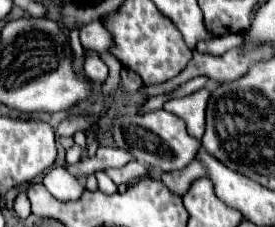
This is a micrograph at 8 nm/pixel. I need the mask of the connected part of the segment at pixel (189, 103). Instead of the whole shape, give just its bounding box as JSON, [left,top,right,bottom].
[163,87,211,139]

